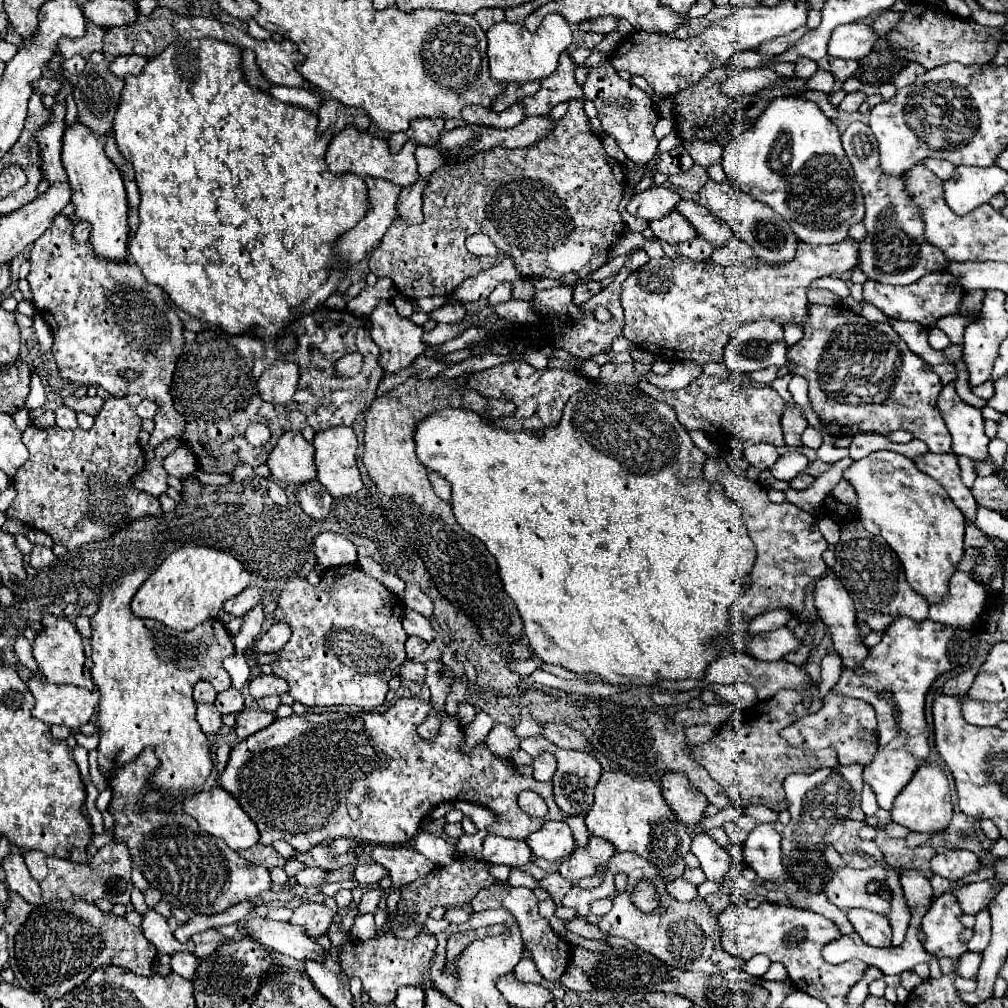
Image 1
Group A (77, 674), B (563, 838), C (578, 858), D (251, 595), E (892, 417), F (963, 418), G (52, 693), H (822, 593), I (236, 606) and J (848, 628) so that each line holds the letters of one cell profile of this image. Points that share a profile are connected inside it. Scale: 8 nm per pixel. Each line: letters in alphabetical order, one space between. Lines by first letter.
A
B
C
D I
E
F
G
H J

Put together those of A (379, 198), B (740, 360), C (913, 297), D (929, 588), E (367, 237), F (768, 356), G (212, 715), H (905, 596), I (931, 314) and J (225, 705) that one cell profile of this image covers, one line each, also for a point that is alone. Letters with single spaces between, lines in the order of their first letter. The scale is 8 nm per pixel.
A E
B F
C I
D
G
H
J

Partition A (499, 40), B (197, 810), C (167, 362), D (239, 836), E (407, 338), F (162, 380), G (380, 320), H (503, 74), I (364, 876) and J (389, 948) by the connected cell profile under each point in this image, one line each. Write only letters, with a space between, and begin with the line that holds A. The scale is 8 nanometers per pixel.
A H
B D
C F
E G
I
J

